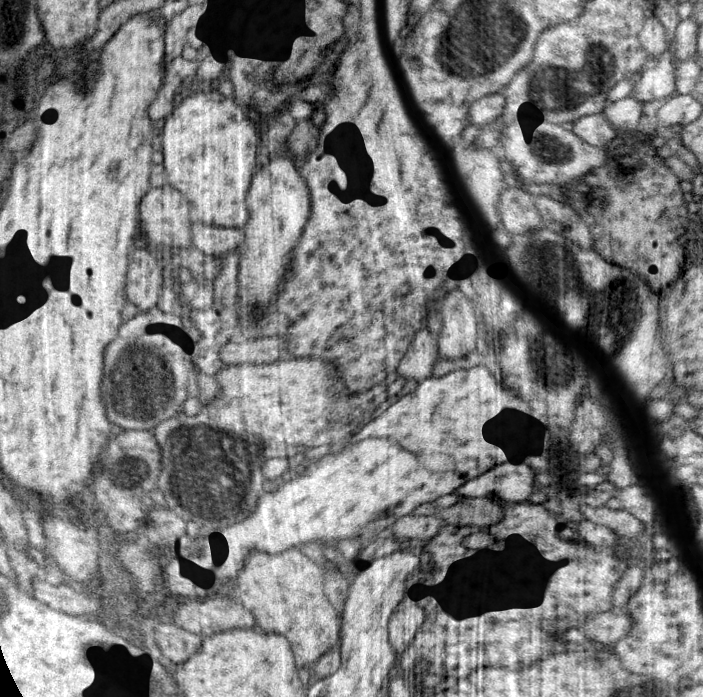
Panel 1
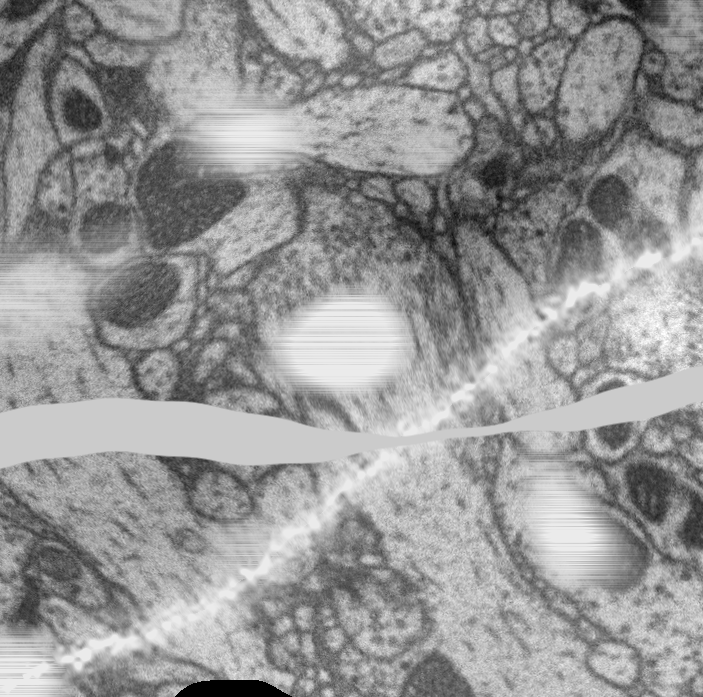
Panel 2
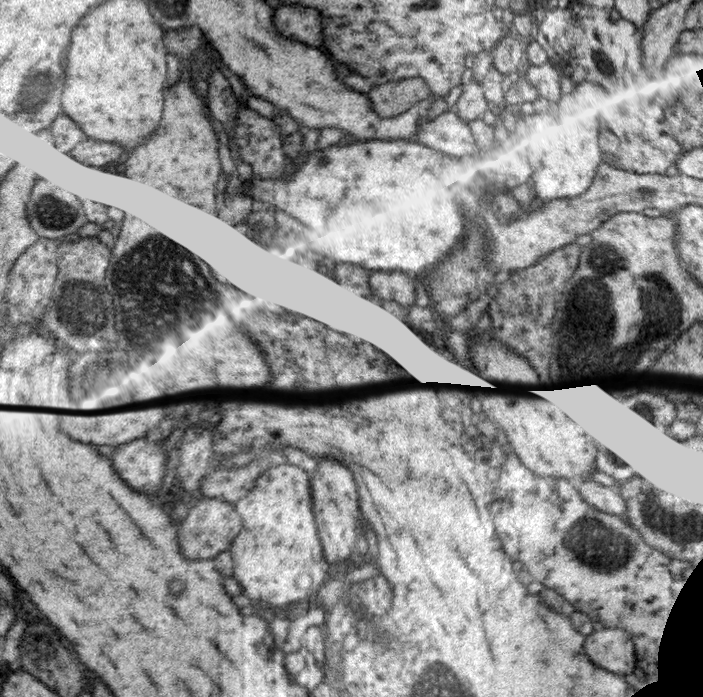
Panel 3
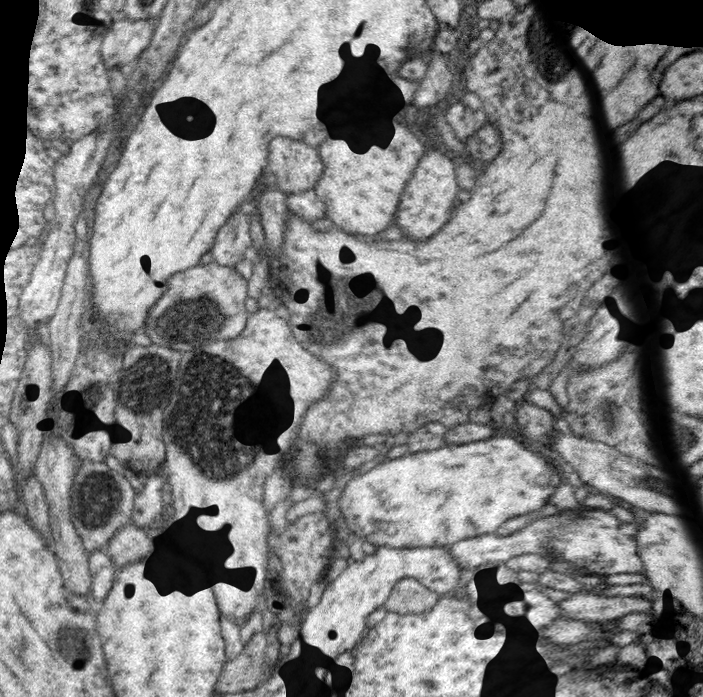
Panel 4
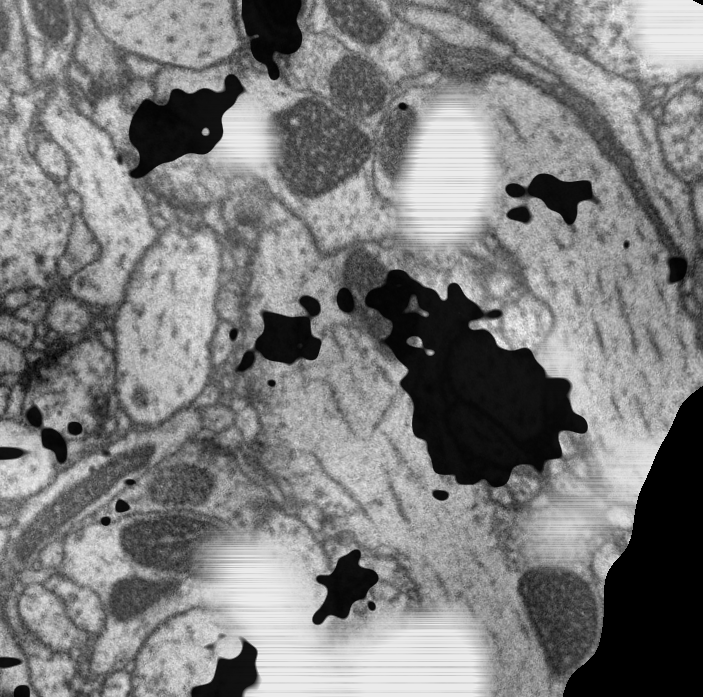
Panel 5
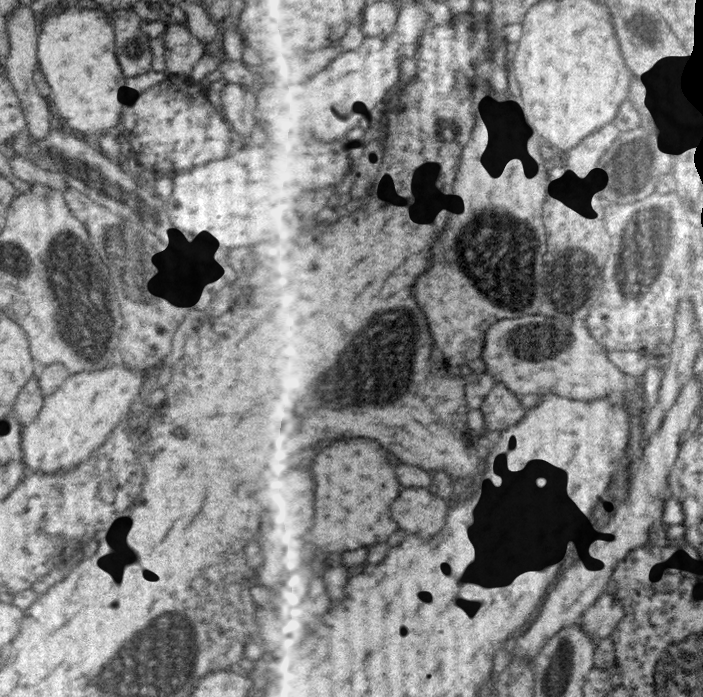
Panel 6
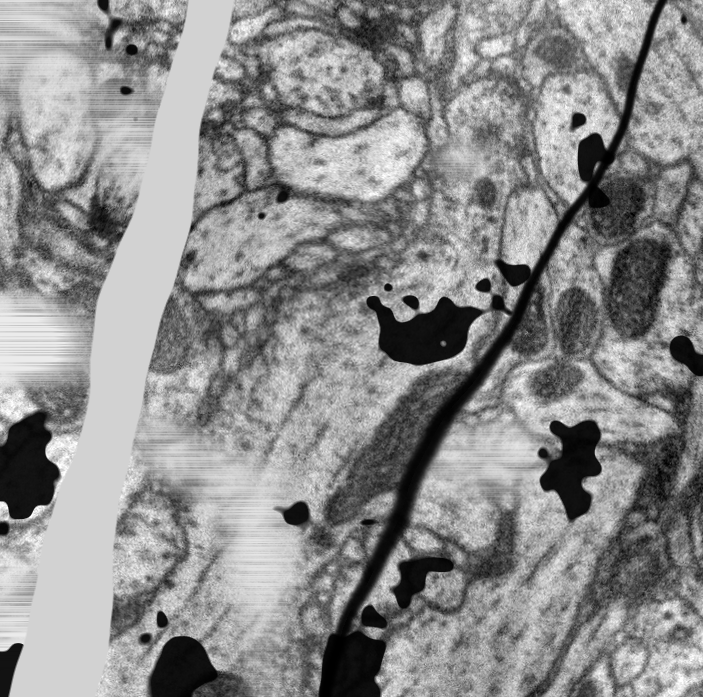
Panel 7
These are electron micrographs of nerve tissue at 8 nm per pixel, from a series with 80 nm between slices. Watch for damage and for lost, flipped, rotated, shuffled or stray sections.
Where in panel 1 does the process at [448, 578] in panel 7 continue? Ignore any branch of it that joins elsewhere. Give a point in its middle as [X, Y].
[164, 217]

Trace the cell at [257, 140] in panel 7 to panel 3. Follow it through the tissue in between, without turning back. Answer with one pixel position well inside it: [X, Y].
[472, 103]

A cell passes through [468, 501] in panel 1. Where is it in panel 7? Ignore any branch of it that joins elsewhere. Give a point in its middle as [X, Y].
[320, 125]

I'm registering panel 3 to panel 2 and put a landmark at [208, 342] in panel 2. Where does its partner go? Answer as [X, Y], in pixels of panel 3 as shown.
[197, 428]

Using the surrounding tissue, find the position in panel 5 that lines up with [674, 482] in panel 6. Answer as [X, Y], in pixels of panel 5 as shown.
[611, 70]

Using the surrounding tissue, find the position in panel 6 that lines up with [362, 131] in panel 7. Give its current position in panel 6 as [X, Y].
[327, 73]

